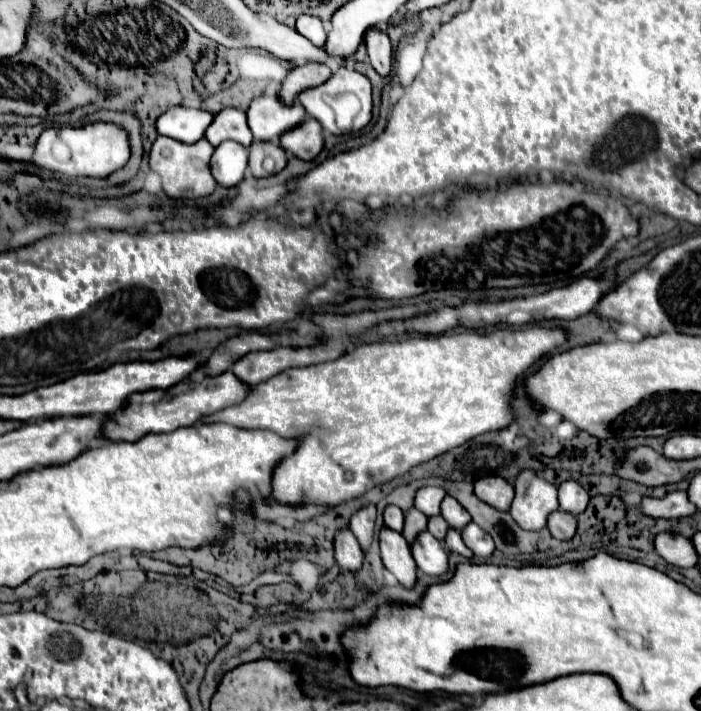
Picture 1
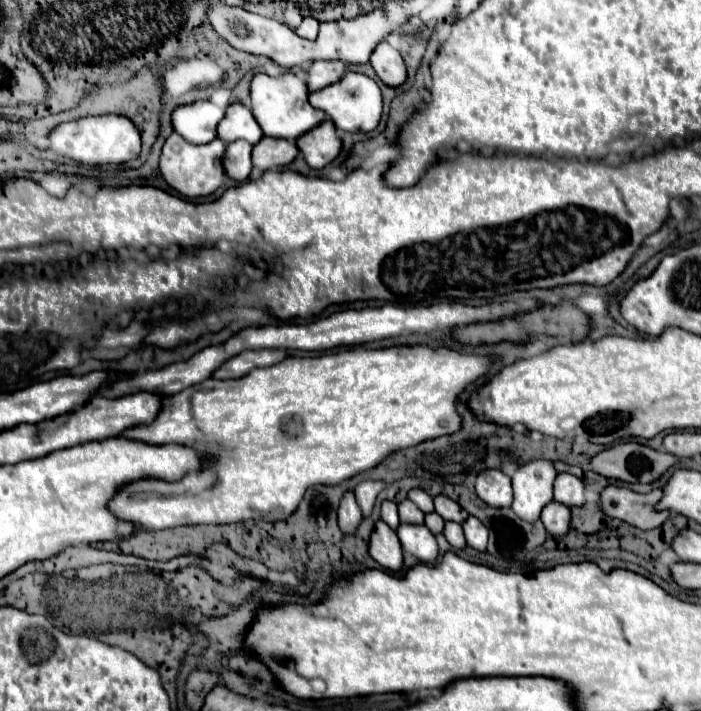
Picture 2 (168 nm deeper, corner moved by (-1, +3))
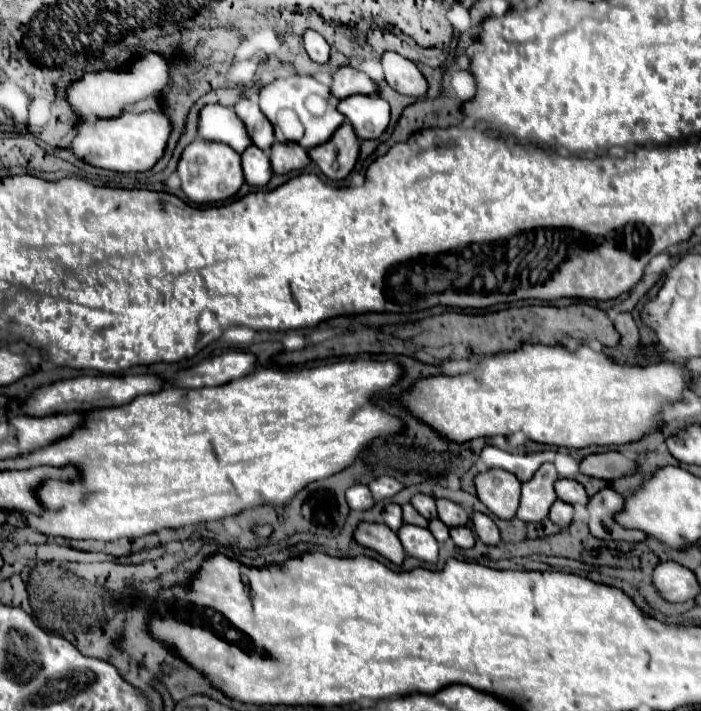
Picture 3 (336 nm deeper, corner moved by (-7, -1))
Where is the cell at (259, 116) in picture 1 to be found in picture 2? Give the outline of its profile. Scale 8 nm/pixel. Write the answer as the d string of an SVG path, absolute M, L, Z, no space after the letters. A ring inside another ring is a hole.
M284 72L276 78L270 78L266 74L254 74L252 78L252 114L256 122L260 124L264 136L274 136L274 138L286 138L286 140L296 140L308 130L312 130L316 124L320 124L326 114L322 110L316 110L308 102L308 86L302 78L298 78L294 72Z

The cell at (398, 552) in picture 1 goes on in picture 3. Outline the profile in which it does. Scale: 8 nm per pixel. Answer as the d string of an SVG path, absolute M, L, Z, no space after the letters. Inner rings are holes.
M362 522L354 532L354 540L360 546L378 552L380 556L384 556L386 560L390 560L396 566L400 566L406 558L402 544L398 542L396 532L392 532L386 524L366 524L366 522Z

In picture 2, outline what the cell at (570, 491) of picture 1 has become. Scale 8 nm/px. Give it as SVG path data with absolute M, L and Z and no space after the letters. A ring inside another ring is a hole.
M558 474L554 480L554 500L570 508L582 506L586 502L582 480L572 474Z

